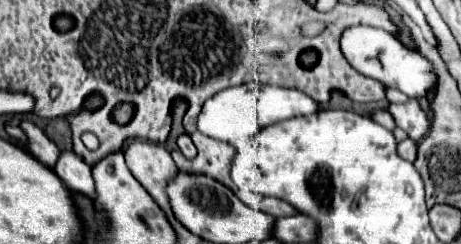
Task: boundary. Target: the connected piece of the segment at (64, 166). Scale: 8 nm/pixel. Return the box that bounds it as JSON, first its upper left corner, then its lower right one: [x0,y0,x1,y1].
[54,151,96,202]

